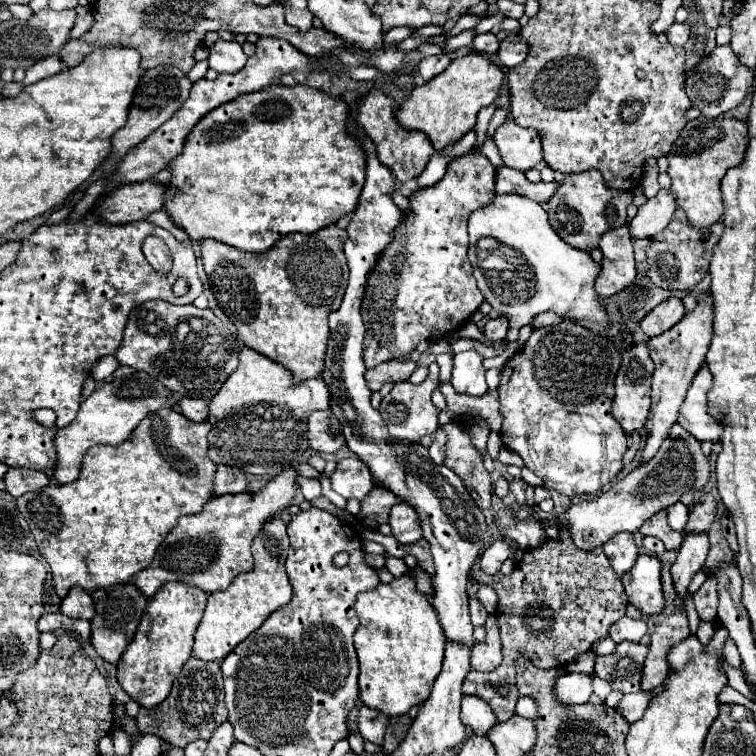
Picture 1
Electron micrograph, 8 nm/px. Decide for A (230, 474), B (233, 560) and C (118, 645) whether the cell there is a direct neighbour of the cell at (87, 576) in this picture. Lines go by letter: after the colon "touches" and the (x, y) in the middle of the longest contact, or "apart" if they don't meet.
A: touches (213, 480)
B: touches (167, 534)
C: touches (119, 583)

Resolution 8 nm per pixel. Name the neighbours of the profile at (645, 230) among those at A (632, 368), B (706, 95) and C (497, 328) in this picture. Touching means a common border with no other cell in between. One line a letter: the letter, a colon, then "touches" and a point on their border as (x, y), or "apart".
A: apart
B: apart
C: apart

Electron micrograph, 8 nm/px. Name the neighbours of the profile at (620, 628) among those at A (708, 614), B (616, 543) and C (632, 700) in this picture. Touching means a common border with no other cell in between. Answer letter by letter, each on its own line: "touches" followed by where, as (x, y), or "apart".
A: apart
B: apart
C: apart

